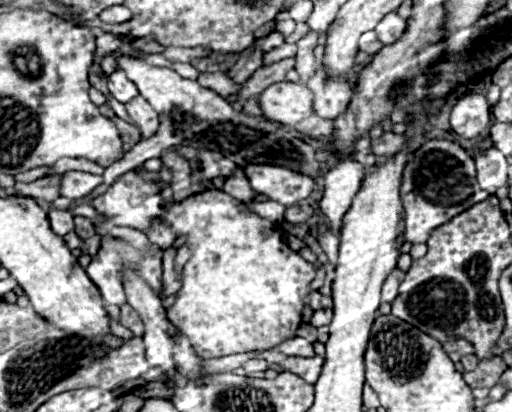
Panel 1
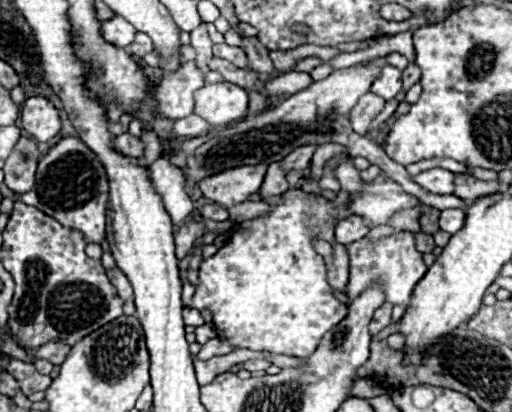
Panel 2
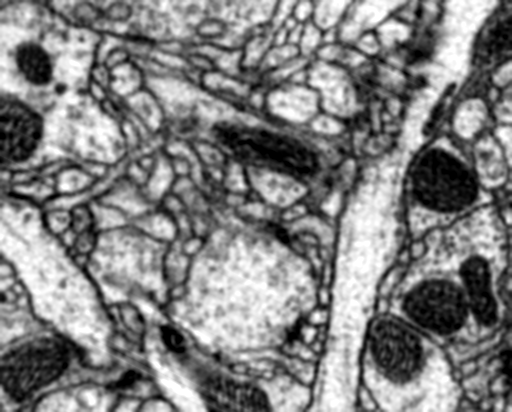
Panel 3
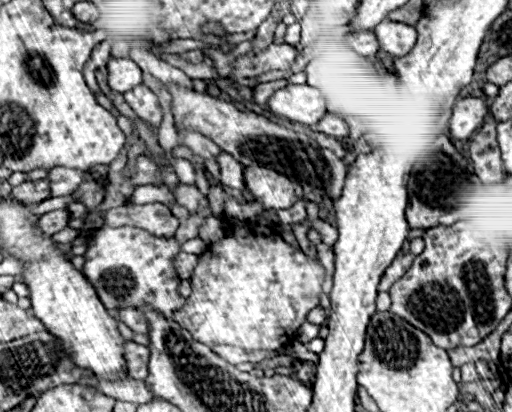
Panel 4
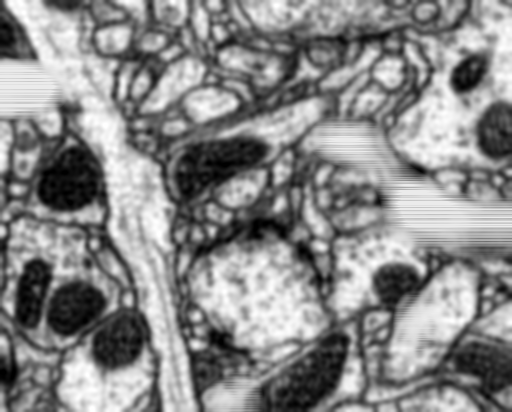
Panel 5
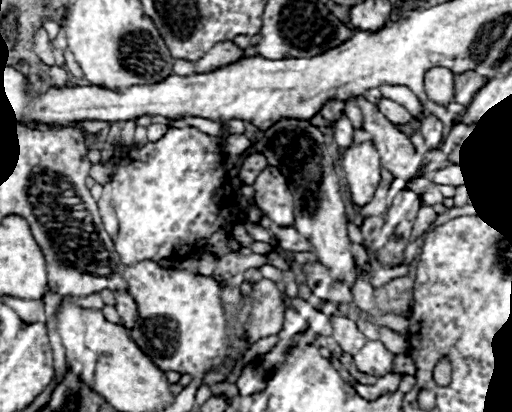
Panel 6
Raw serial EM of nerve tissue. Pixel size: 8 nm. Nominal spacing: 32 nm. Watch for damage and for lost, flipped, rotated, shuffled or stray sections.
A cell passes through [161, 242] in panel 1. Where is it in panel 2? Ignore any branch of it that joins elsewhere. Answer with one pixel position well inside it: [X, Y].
[350, 230]

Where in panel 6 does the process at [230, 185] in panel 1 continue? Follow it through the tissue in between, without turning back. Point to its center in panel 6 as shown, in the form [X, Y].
[288, 239]

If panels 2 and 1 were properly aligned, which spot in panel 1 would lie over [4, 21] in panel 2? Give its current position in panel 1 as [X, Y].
[504, 17]

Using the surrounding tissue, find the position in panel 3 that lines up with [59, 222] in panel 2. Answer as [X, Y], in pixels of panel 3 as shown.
[452, 222]

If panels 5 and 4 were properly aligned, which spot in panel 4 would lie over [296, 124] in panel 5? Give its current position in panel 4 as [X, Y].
[215, 124]

